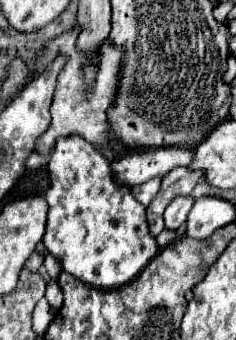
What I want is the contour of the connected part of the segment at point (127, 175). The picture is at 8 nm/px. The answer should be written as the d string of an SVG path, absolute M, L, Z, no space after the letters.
M182 147L146 149L140 153L128 153L112 161L112 175L118 185L136 187L152 177L166 177L176 167L188 167L192 163L192 151Z

